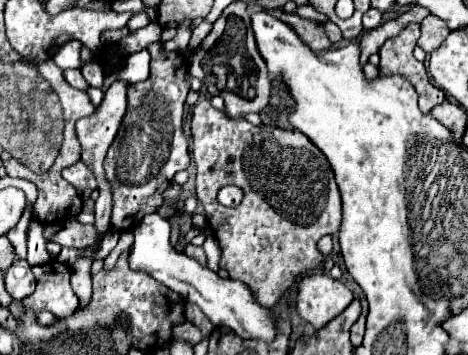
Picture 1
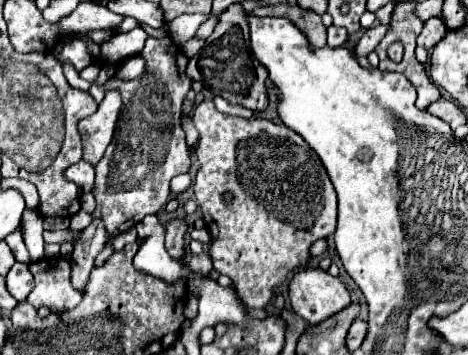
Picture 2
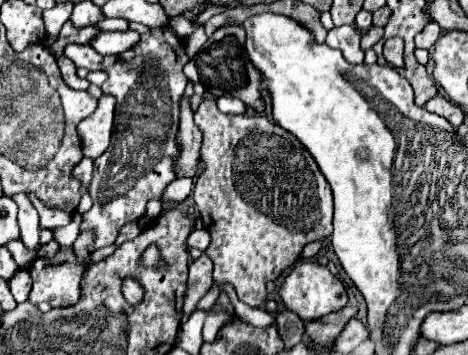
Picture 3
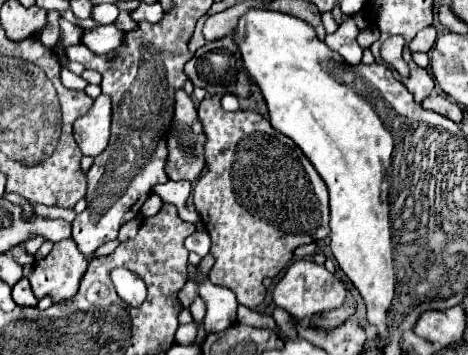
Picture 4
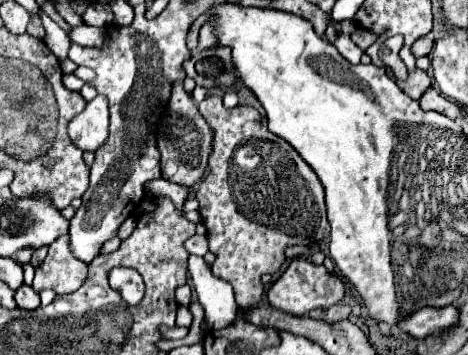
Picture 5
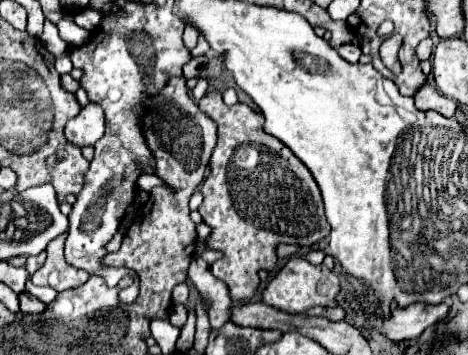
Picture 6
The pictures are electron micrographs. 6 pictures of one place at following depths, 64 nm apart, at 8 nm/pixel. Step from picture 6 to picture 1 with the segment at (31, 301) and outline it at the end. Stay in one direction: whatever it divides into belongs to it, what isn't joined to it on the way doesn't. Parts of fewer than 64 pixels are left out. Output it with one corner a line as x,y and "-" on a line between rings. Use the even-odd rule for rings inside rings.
16,258
12,262
12,266
4,272
4,280
6,280
6,290
14,300
22,300
30,296
34,290
32,268
28,260
22,260
22,258

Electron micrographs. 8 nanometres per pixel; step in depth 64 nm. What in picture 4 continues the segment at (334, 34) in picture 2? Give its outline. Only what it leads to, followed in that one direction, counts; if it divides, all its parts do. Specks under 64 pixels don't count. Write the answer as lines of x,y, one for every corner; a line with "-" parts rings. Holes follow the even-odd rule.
346,20
344,24
338,26
338,30
334,34
328,34
326,36
326,44
336,50
338,54
342,54
342,58
348,62
348,64
360,64
362,60
362,48
358,44
358,26
354,24
354,20

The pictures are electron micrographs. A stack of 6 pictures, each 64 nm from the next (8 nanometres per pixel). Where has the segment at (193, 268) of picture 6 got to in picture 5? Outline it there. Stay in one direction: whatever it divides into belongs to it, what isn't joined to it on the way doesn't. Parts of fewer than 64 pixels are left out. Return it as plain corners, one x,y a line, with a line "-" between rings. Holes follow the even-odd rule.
197,255
189,256
188,272
198,300
204,306
207,329
222,330
224,326
232,324
238,314
232,286
216,278
204,258

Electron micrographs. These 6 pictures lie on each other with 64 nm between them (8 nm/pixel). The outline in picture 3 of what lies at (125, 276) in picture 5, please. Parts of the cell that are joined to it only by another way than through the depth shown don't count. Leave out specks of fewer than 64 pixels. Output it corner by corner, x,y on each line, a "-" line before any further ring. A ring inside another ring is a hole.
128,277
123,280
122,292
124,292
124,298
128,302
140,302
142,300
142,288
140,284
136,284
136,280

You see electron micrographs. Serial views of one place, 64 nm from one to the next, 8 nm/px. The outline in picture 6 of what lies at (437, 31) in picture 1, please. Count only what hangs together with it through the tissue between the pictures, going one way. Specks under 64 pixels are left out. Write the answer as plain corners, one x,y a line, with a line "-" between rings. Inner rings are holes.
428,36
428,38
424,38
424,40
418,44
416,56
418,56
420,60
428,60
430,54
432,54
432,48
434,48
434,40

